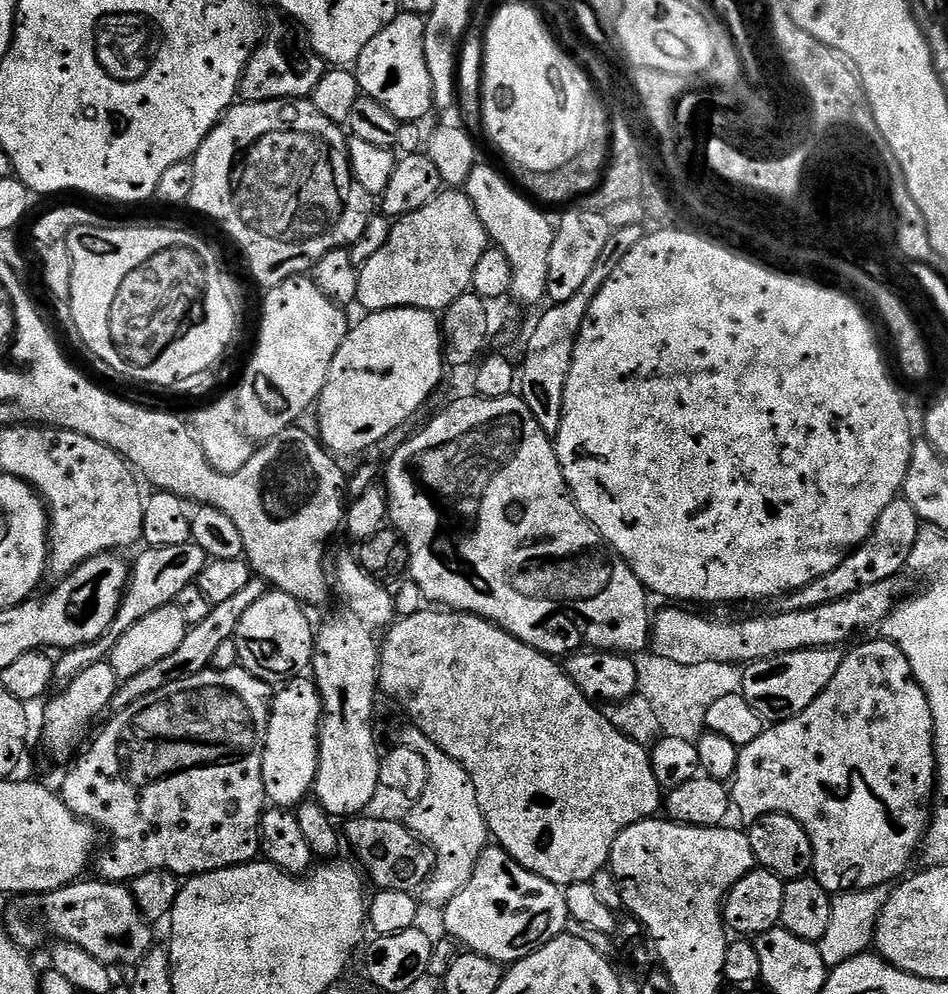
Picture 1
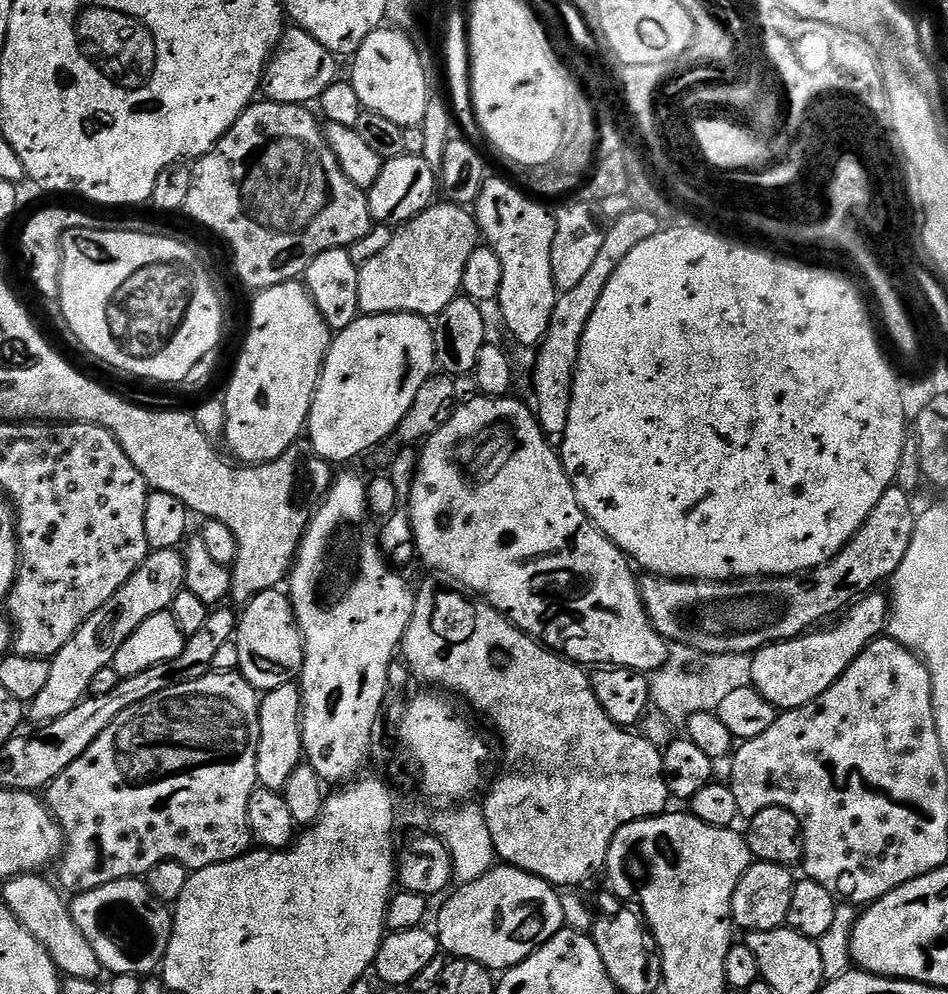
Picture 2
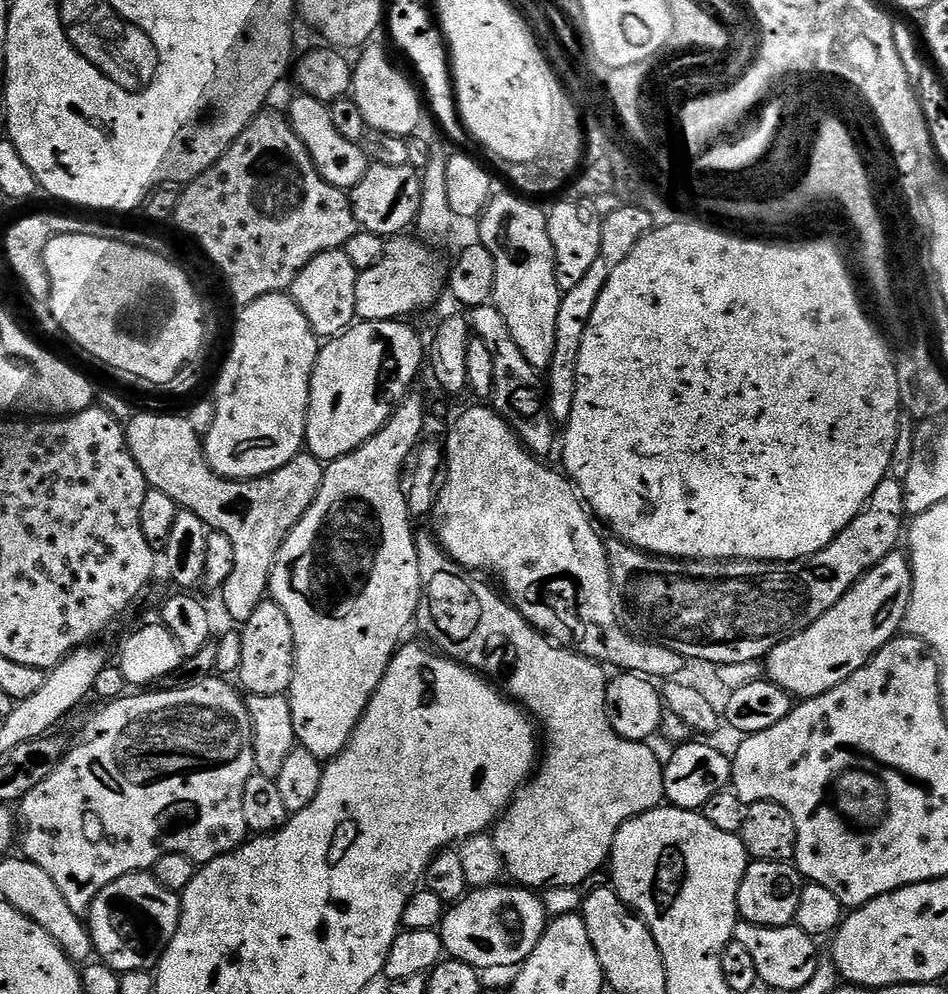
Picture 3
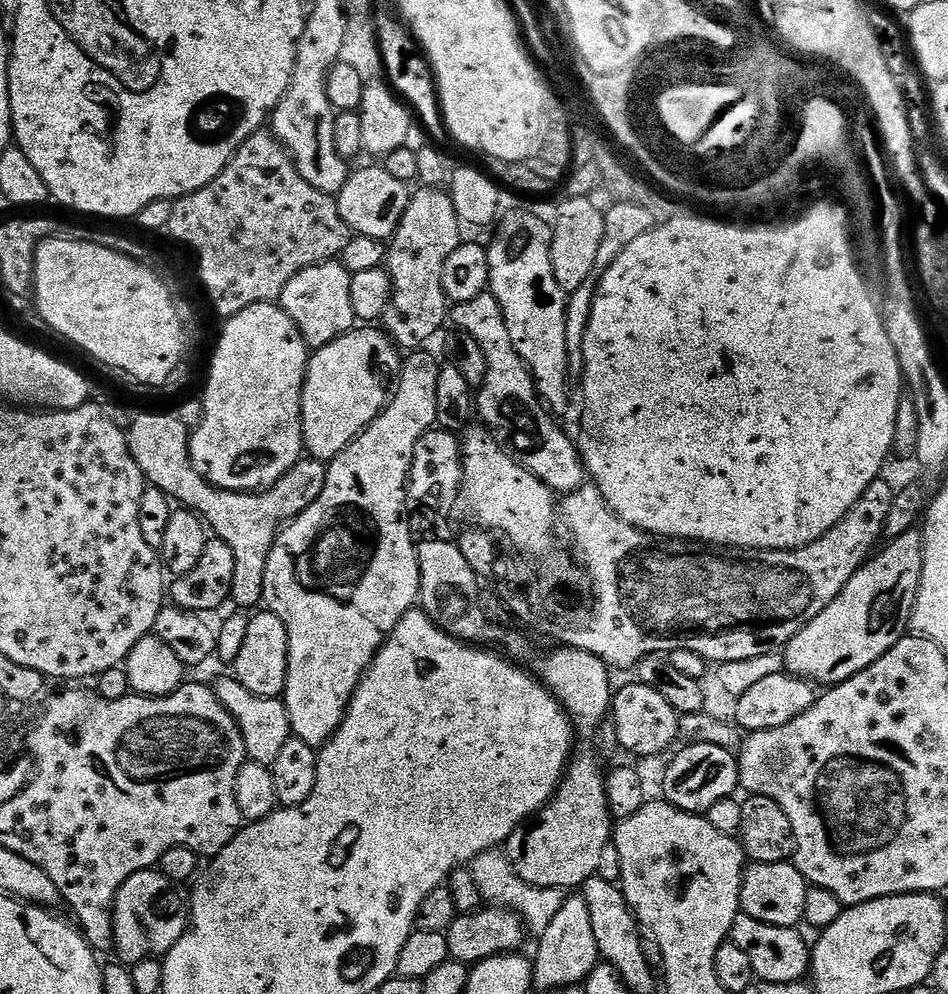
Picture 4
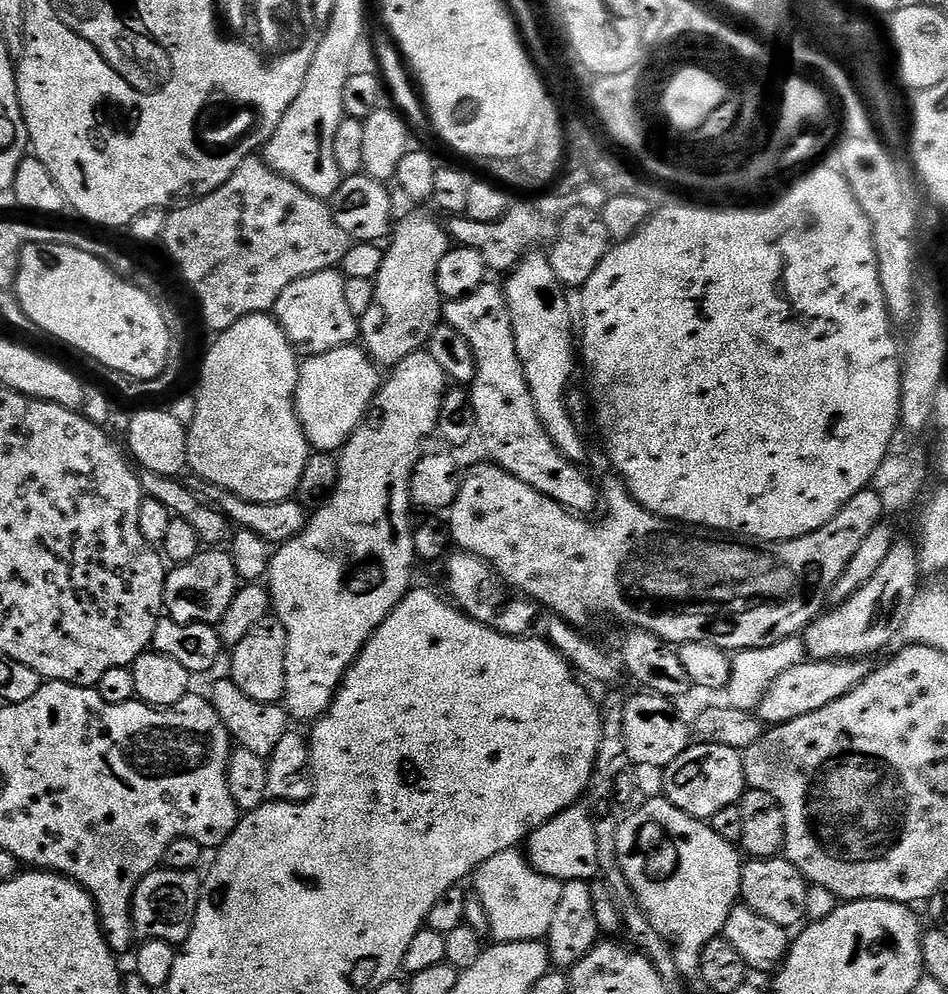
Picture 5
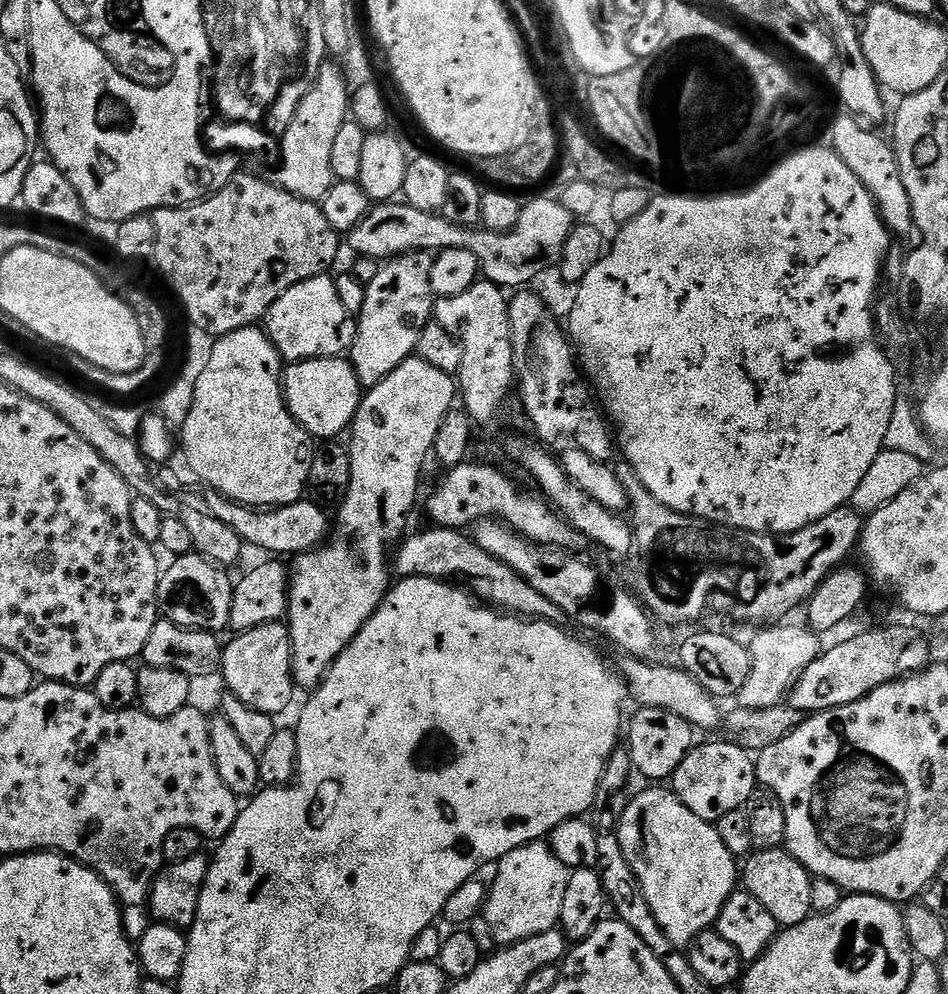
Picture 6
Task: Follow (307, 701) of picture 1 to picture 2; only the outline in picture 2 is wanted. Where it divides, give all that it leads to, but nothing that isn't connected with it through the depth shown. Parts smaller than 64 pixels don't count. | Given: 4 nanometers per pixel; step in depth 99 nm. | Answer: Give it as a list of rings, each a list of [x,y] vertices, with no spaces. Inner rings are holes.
[[[295,683],[278,686],[274,690],[263,693],[260,702],[258,774],[256,775],[259,787],[283,793],[290,774],[294,774],[304,754],[304,743],[300,733],[301,719],[300,689]]]

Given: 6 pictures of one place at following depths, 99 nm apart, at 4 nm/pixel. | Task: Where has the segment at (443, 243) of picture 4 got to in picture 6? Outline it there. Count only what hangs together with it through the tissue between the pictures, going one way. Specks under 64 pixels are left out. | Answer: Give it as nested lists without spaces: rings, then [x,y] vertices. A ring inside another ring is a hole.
[[[407,252],[380,264],[378,274],[366,285],[362,310],[356,320],[356,340],[350,349],[350,363],[365,389],[386,378],[416,351],[418,334],[430,323],[434,297],[428,270],[430,260],[425,253]]]

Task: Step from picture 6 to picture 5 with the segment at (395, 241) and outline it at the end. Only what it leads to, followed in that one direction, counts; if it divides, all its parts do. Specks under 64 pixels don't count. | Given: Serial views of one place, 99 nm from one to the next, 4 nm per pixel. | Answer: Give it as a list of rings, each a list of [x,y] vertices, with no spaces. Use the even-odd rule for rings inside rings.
[[[513,203],[494,222],[478,222],[467,214],[456,214],[447,221],[449,237],[459,247],[478,250],[482,254],[482,262],[489,273],[507,274],[537,247],[540,240],[540,216],[528,204]]]

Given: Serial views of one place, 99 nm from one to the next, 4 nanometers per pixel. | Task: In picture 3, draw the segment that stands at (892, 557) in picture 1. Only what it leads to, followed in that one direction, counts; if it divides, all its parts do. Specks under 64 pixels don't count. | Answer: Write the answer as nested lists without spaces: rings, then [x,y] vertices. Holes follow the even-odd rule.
[[[886,478],[878,486],[878,490],[874,490],[874,494],[870,494],[866,506],[857,514],[854,522],[850,522],[850,526],[846,526],[846,530],[842,530],[842,534],[838,534],[834,538],[834,542],[830,542],[830,546],[826,546],[826,550],[818,550],[818,554],[807,556],[801,560],[791,560],[790,562],[774,562],[773,560],[675,560],[669,556],[653,556],[651,552],[644,552],[641,548],[630,548],[623,540],[615,538],[609,539],[606,547],[615,595],[622,601],[623,607],[624,604],[628,607],[628,616],[626,612],[627,627],[643,639],[650,640],[654,644],[663,644],[664,647],[682,654],[688,660],[704,659],[707,664],[722,665],[763,661],[770,654],[770,650],[774,650],[774,646],[786,642],[786,638],[790,638],[794,634],[806,630],[806,626],[818,622],[818,618],[822,618],[822,614],[826,614],[826,610],[830,610],[830,606],[838,603],[871,568],[878,566],[878,562],[882,562],[882,558],[886,558],[890,553],[897,551],[899,544],[896,543],[899,540],[901,543],[905,532],[904,485],[901,481]]]

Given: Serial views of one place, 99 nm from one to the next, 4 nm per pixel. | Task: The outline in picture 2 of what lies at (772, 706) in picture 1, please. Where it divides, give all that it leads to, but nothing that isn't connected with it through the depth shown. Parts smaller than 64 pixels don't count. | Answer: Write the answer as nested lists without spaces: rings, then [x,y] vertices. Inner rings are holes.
[[[873,590],[859,597],[839,619],[832,622],[837,624],[829,623],[824,626],[829,628],[809,630],[792,640],[779,640],[777,644],[759,648],[751,653],[751,687],[778,710],[801,708],[814,702],[814,698],[834,686],[836,679],[863,654],[873,640],[881,639],[888,623],[889,611],[889,597],[885,593],[883,596],[880,590]]]

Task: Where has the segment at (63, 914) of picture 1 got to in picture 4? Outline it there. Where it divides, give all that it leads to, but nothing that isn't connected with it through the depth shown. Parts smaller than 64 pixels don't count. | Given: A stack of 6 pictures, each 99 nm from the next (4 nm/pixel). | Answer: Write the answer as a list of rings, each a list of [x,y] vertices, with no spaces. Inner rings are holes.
[[[158,870],[139,872],[116,891],[110,909],[114,952],[129,965],[140,960],[162,958],[182,938],[190,923],[190,896],[179,884]]]

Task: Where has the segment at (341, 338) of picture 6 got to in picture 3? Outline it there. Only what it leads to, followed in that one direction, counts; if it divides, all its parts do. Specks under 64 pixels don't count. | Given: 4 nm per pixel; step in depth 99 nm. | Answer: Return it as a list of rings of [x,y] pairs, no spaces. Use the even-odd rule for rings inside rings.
[[[335,248],[329,252],[318,254],[294,278],[290,289],[292,301],[306,314],[306,322],[315,330],[317,337],[331,338],[341,336],[357,323],[356,295],[358,294],[358,278],[354,262],[346,258],[343,250]]]

